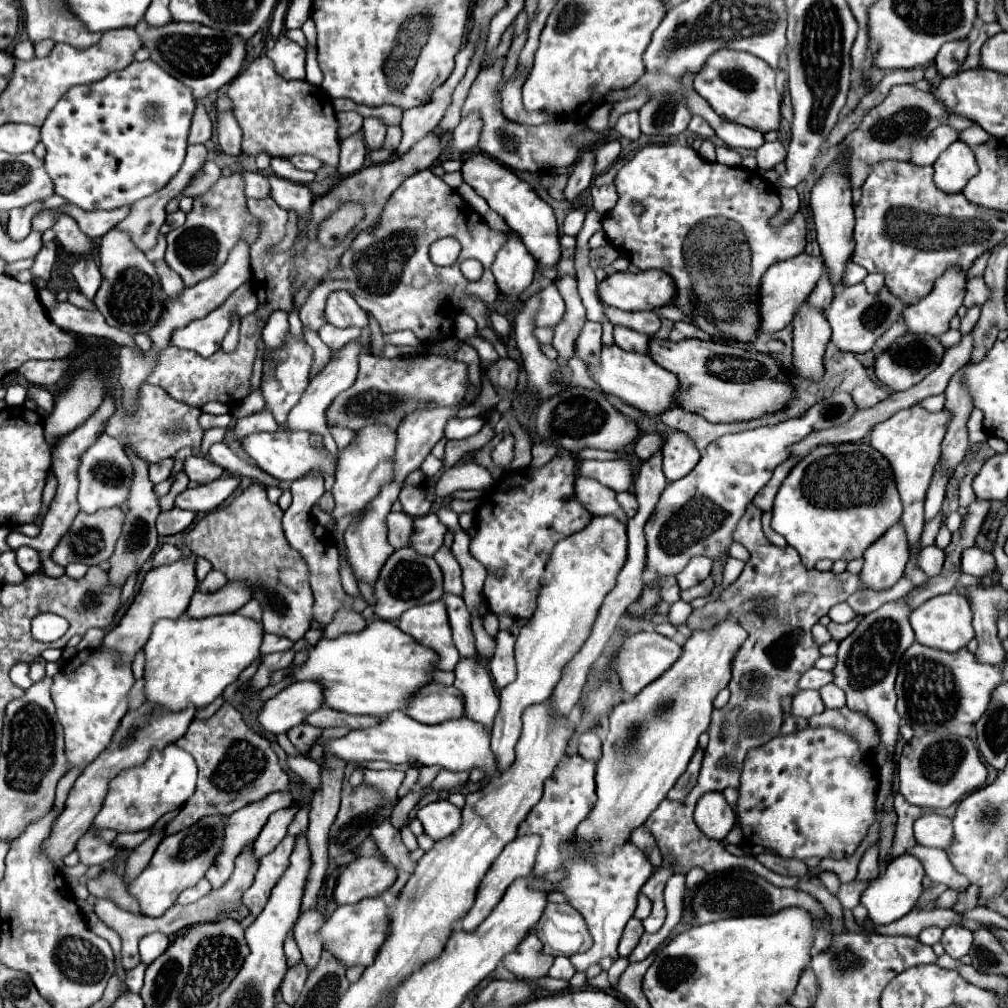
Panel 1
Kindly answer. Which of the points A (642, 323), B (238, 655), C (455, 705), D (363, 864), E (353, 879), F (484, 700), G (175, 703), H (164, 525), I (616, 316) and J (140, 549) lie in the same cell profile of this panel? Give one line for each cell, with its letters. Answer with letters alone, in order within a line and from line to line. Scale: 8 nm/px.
A I
B G
C
D E
F
H
J

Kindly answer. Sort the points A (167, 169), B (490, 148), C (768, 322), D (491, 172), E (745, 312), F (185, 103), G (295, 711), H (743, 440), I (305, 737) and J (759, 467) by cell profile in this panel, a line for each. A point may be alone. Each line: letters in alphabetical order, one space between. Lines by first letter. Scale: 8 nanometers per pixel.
A F
B
C
D
E
G
H J
I

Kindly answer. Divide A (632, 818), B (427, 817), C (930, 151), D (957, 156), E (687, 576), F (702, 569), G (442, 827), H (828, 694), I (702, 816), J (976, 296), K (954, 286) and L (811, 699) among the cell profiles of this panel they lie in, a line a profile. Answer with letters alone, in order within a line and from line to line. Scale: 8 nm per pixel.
A
B G
C
D
E F
H
I
J
K
L

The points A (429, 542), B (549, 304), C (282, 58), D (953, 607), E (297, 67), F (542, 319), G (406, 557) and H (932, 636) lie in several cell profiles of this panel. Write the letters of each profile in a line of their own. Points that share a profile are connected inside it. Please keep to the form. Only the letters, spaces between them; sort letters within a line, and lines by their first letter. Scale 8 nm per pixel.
A
B F
C E
D H
G

